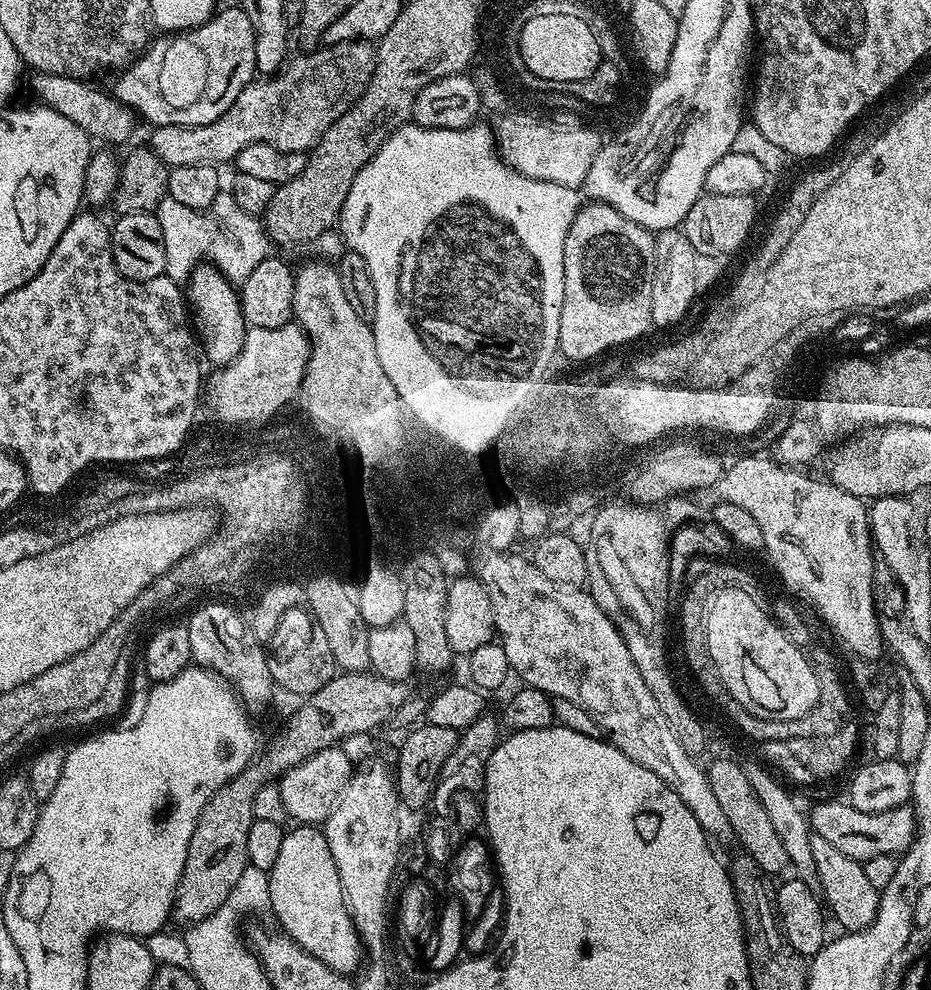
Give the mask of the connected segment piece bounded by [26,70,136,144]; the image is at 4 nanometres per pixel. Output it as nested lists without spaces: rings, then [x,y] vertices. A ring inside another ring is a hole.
[[[31,71],[26,78],[31,92],[40,100],[45,107],[54,109],[56,113],[69,118],[76,126],[82,128],[89,139],[110,144],[120,144],[127,140],[134,130],[136,115],[119,99],[104,91],[98,90],[89,84],[89,81],[79,77],[52,75],[49,72]],[[28,75],[29,78],[28,78]]]

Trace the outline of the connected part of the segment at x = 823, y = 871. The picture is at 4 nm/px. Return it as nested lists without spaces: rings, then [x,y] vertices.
[[[817,835],[812,837],[810,850],[814,850],[818,888],[831,919],[833,916],[841,924],[841,929],[863,932],[870,926],[870,922],[874,922],[880,901],[880,892],[874,886],[870,886],[863,863],[850,858],[850,854],[842,854],[842,850],[837,850],[831,842],[826,842],[826,838]]]

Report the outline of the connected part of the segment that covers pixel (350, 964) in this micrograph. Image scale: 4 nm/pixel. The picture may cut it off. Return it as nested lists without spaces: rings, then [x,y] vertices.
[[[296,826],[293,829],[293,832],[292,829],[285,831],[278,859],[268,873],[270,912],[280,923],[277,924],[279,931],[298,942],[302,950],[314,954],[318,962],[326,962],[335,972],[355,973],[361,963],[361,953],[334,854],[330,854],[330,846],[319,827]]]

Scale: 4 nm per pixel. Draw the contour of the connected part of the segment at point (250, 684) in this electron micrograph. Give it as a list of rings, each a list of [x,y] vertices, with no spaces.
[[[204,602],[195,610],[197,612],[186,620],[193,661],[227,680],[249,713],[262,711],[271,702],[274,693],[270,656],[262,640],[254,636],[247,619],[239,616],[228,602]]]

